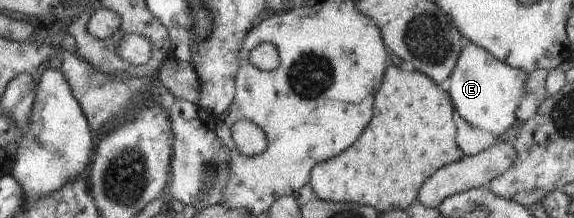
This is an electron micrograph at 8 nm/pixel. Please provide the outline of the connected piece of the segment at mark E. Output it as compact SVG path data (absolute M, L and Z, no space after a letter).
M468 42L464 51L460 53L456 67L450 75L450 89L448 95L453 103L455 112L472 127L492 135L498 141L514 124L516 112L522 97L526 95L526 71L509 67L506 63L496 59L474 43Z

